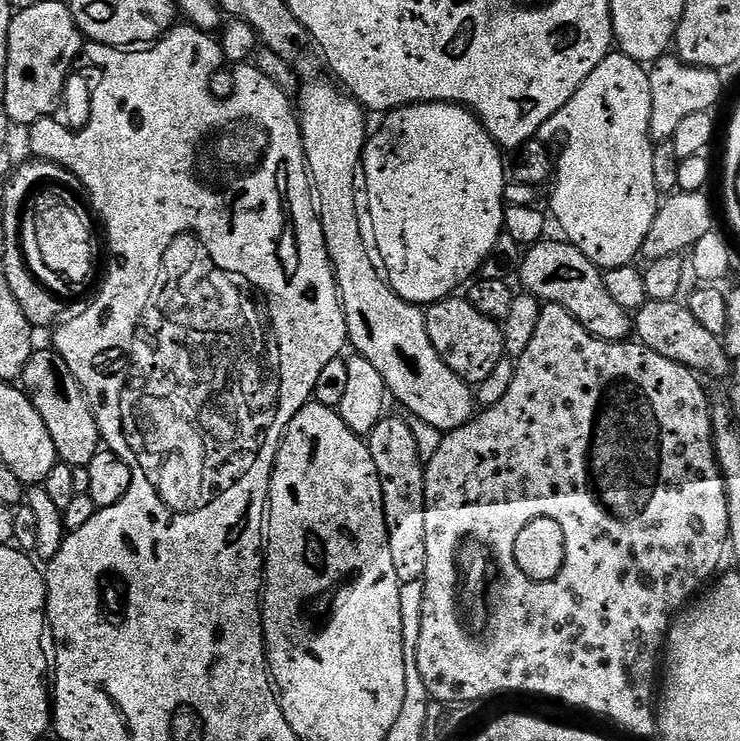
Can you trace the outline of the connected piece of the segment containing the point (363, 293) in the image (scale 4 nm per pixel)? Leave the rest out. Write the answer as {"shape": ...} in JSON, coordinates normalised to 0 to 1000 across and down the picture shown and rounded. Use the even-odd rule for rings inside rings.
{"shape":[[[422,108],[404,120],[403,161],[427,293],[435,305],[435,321],[454,371],[459,410],[465,414],[470,464],[481,468],[477,470],[480,479],[495,483],[495,489],[511,498],[528,538],[535,538],[547,557],[558,556],[570,571],[591,578],[595,586],[604,586],[639,565],[641,529],[597,489],[592,472],[586,472],[576,445],[574,417],[551,410],[530,393],[500,339],[499,325],[492,325],[492,313],[486,309],[489,286],[481,282],[480,265],[495,193],[495,151],[474,130],[449,113]]]}

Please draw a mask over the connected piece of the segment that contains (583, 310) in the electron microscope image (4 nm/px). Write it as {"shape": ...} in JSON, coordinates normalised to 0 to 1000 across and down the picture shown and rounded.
{"shape":[[[738,321],[716,332],[704,350],[701,372],[715,398],[759,413],[799,453],[842,463],[855,452],[855,422],[841,418],[820,395],[815,366],[768,325]]]}

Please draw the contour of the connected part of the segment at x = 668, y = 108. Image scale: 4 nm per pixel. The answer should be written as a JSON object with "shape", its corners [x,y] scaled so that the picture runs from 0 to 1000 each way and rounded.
{"shape":[[[899,73],[876,92],[878,105],[878,175],[882,190],[907,189],[911,175],[931,154],[962,151],[978,124],[974,99],[966,92],[945,92],[928,86],[912,73]]]}

